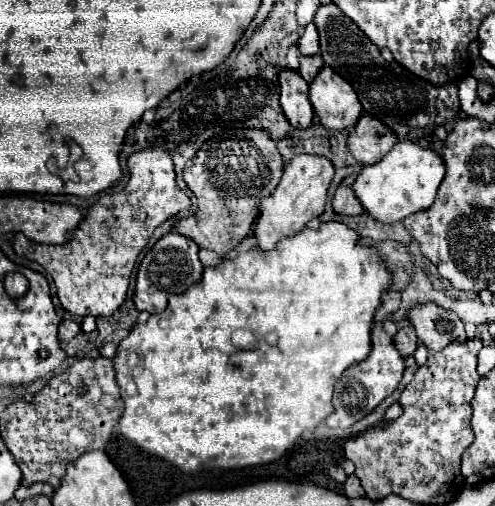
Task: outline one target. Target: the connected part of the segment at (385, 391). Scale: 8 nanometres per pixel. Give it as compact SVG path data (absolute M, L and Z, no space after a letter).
M375 325L371 329L371 353L365 361L355 363L343 371L343 377L335 383L333 393L333 407L335 411L325 419L327 427L351 427L355 421L369 415L385 397L389 397L401 377L403 377L405 365L401 353L393 345L393 337L383 331L383 325Z

